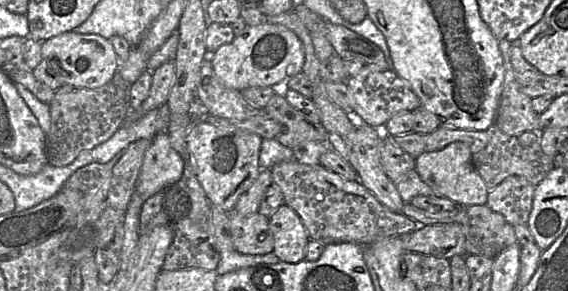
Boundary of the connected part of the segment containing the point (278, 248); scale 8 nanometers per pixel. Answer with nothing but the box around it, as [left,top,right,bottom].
[269,206,310,263]

